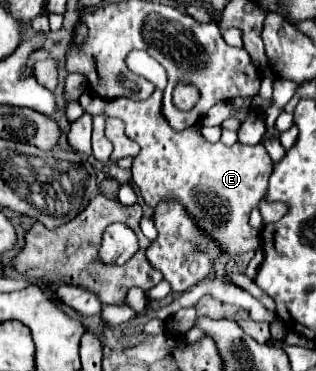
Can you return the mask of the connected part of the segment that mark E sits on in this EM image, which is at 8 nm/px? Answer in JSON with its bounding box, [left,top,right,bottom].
[80,51,280,279]

